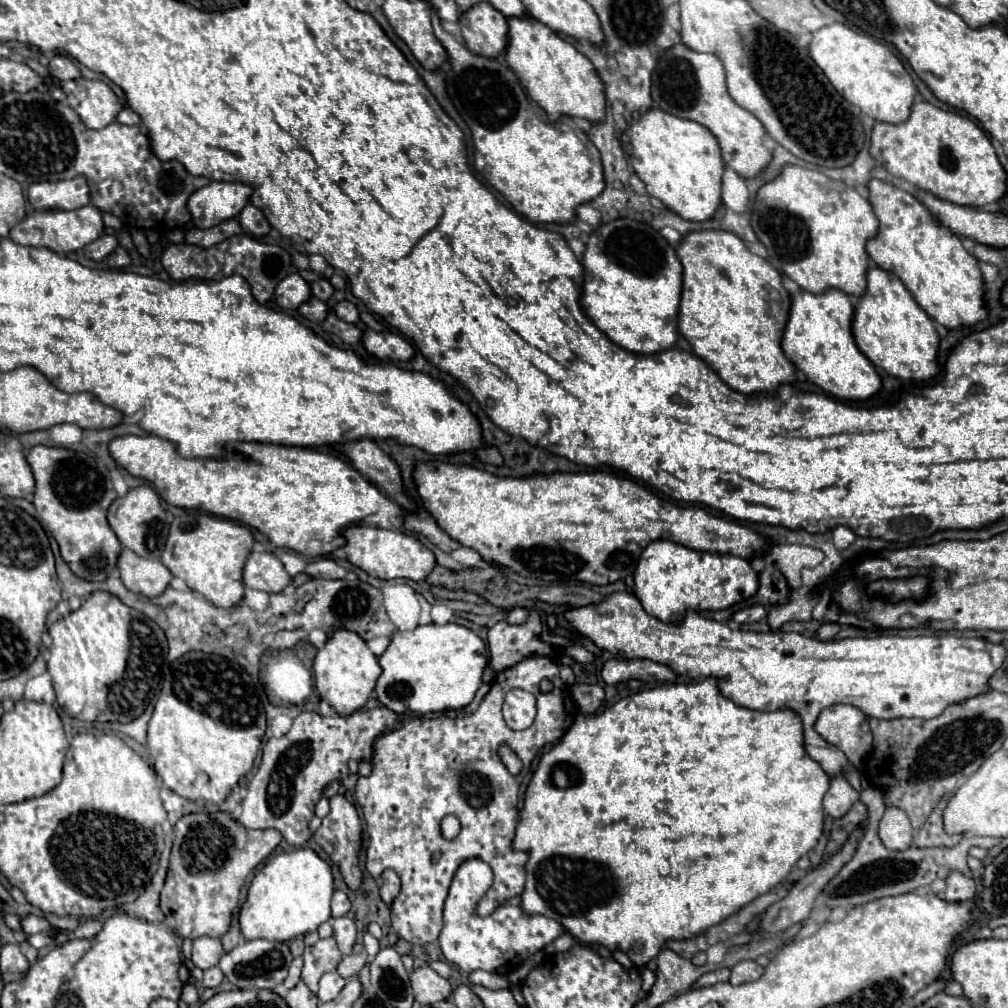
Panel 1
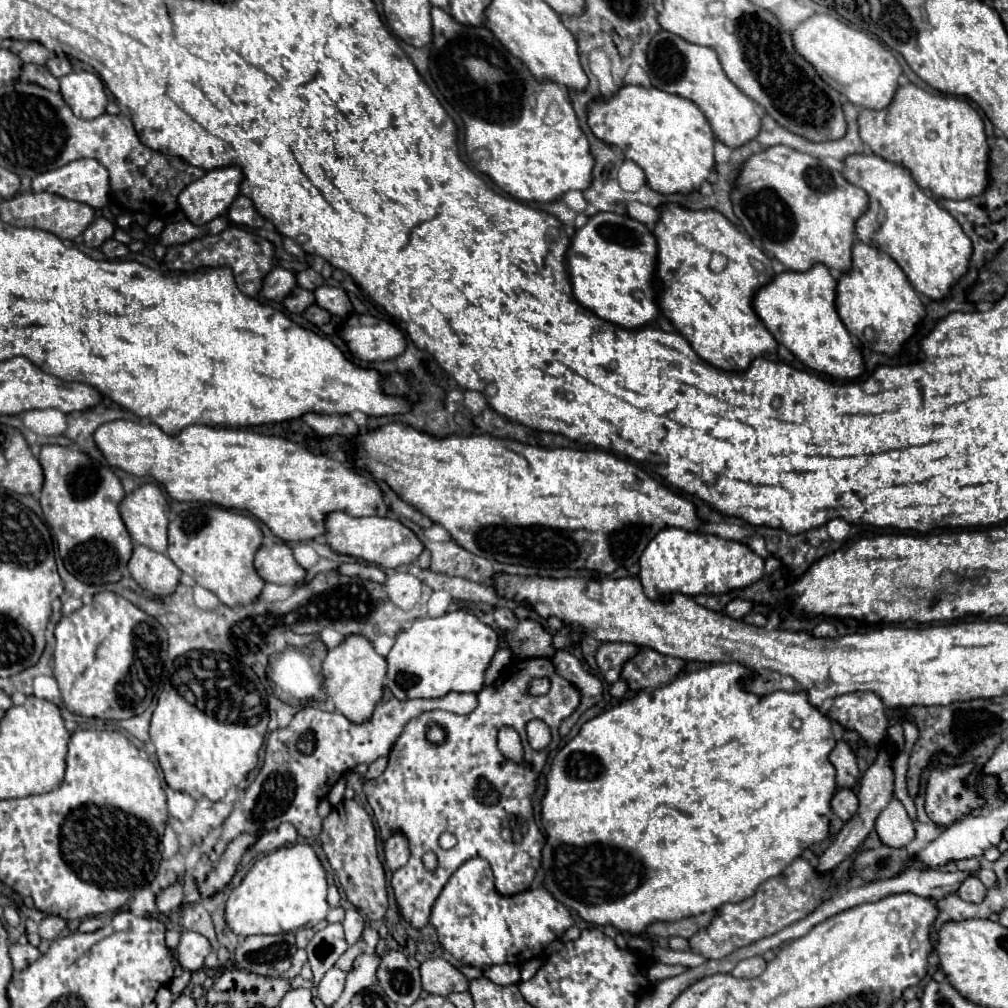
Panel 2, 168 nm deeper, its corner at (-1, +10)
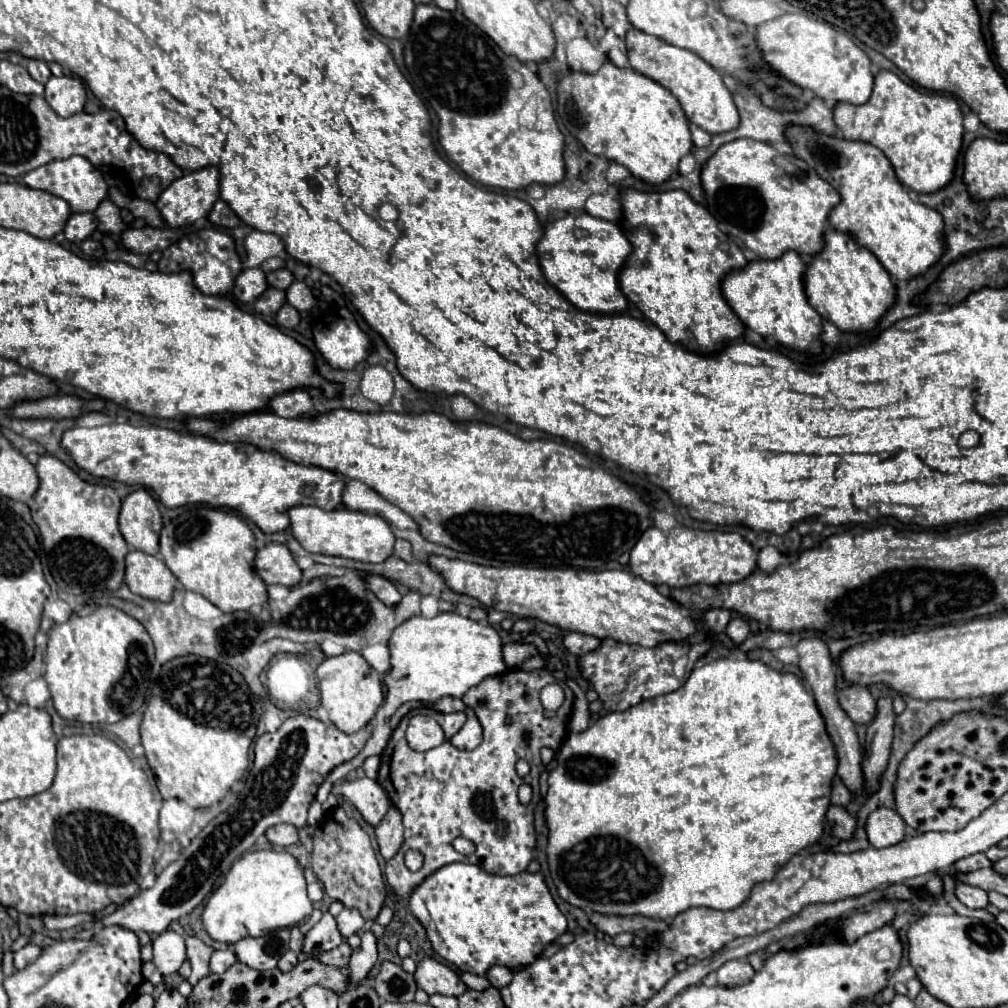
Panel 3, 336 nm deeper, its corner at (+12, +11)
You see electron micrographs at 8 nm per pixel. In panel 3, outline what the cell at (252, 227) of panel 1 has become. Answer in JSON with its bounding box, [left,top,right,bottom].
[209,200,241,228]

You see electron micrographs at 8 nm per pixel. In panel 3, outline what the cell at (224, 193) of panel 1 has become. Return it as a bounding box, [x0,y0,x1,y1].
[155,166,219,228]

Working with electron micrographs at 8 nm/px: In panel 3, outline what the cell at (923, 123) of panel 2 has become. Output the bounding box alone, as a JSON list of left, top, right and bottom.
[833,70,964,194]

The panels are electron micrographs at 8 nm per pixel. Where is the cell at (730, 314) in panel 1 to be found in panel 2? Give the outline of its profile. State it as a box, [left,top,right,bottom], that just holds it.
[654,205,778,371]

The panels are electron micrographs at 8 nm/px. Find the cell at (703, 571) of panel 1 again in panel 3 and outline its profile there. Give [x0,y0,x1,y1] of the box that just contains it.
[631,526,757,588]

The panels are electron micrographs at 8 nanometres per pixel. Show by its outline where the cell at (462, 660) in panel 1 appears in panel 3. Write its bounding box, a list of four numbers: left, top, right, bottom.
[315,612,507,803]

